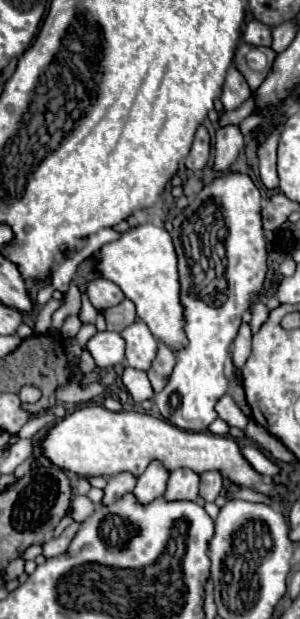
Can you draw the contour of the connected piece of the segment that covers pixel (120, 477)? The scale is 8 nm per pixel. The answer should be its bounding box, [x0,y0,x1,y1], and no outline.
[102,473,136,505]

